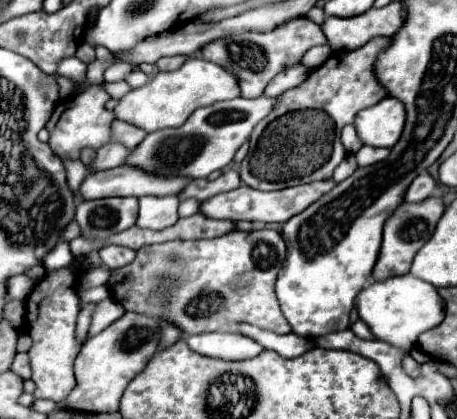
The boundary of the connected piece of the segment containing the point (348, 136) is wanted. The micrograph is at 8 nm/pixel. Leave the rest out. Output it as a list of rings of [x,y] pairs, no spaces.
[[[347,125],[347,127],[343,129],[343,135],[341,135],[341,139],[343,139],[343,145],[345,145],[345,149],[347,149],[349,153],[355,153],[355,151],[357,151],[357,149],[363,145],[353,125]]]

